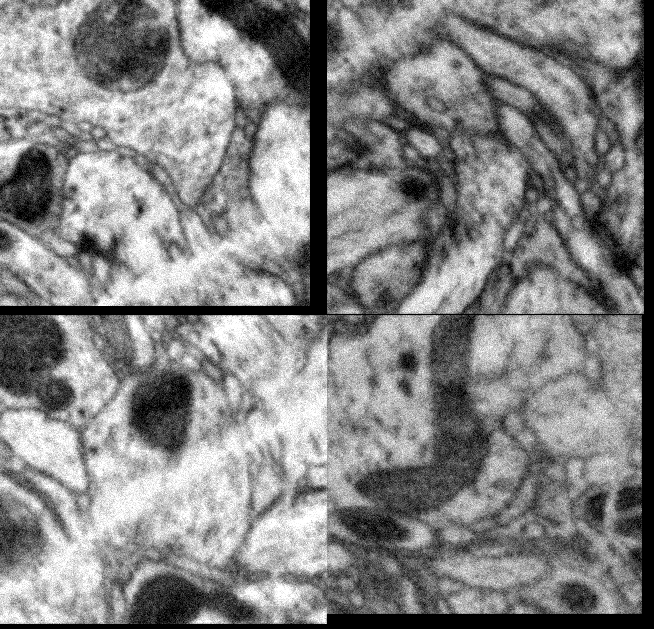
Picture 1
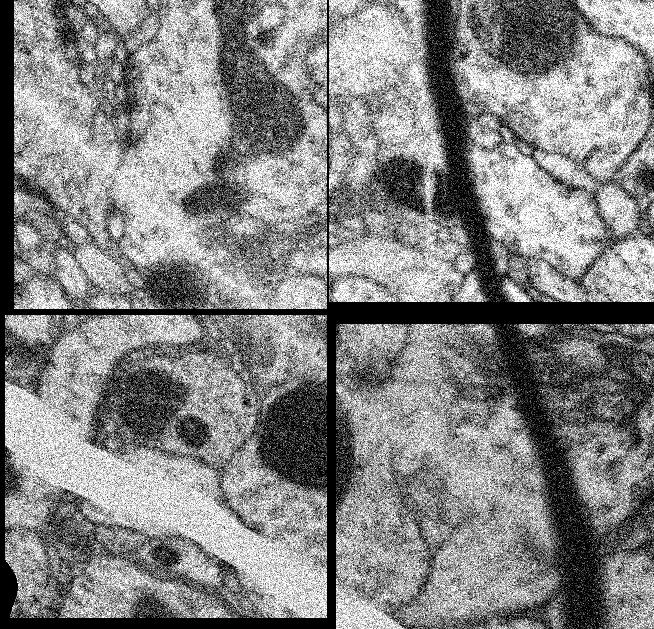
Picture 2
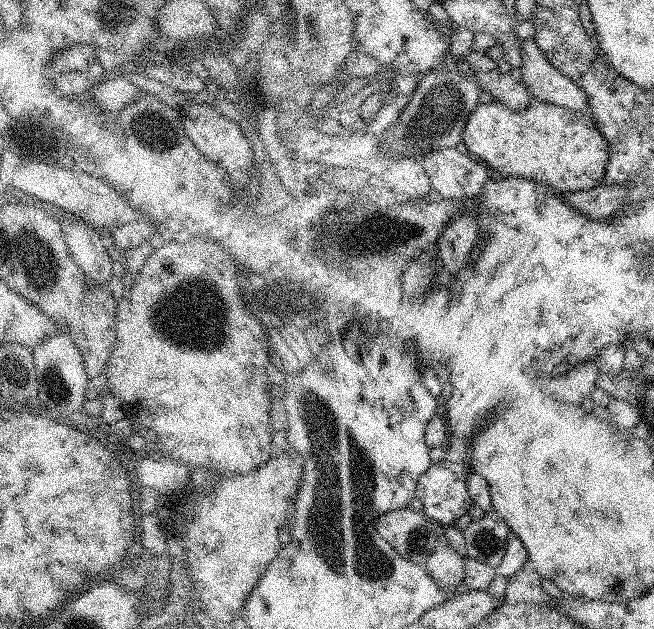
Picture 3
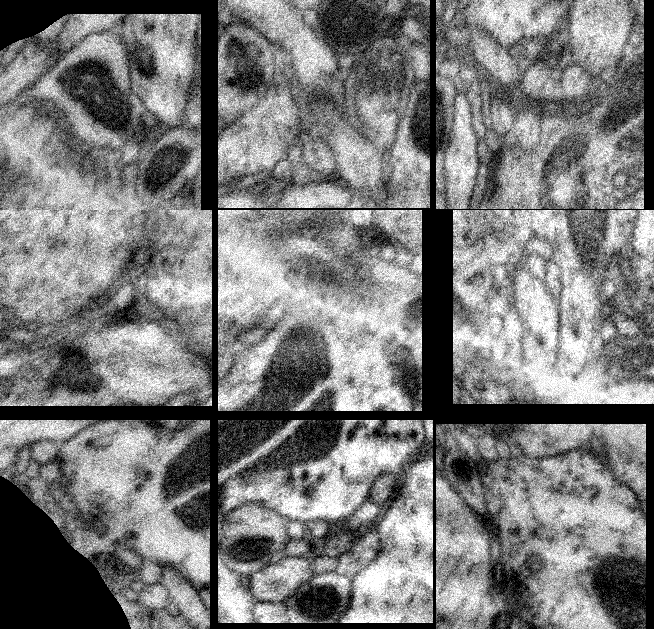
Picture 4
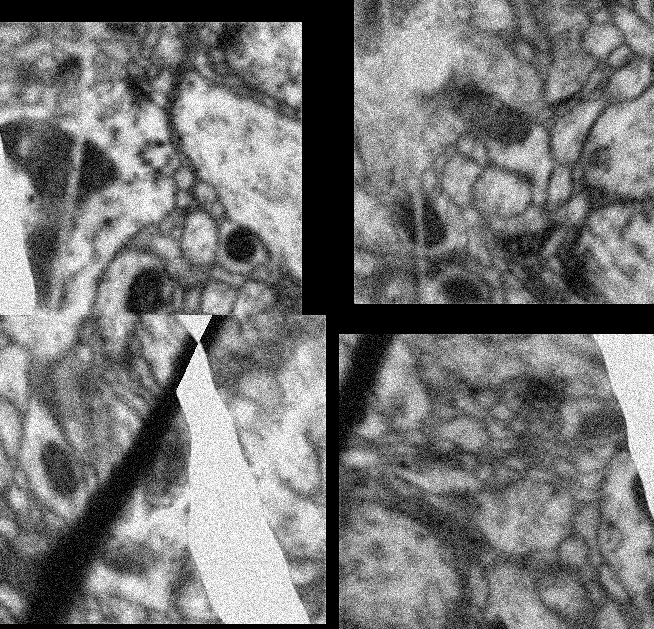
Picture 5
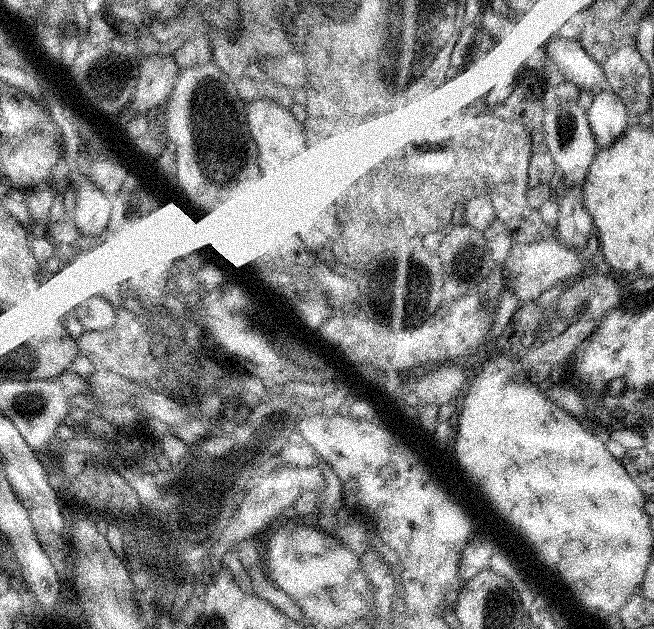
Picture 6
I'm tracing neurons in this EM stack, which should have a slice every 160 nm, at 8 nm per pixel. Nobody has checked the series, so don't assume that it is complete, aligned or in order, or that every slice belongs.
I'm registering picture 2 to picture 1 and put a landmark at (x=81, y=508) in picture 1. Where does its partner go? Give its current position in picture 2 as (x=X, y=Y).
(x=234, y=574)

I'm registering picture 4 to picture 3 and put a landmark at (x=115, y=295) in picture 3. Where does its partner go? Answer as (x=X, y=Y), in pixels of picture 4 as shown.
(x=252, y=170)

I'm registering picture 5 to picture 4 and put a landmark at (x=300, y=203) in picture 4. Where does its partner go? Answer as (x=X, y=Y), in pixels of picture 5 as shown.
(x=552, y=366)

